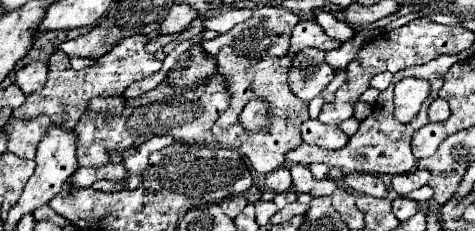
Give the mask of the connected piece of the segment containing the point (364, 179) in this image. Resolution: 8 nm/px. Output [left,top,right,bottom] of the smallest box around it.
[344,173,388,197]

